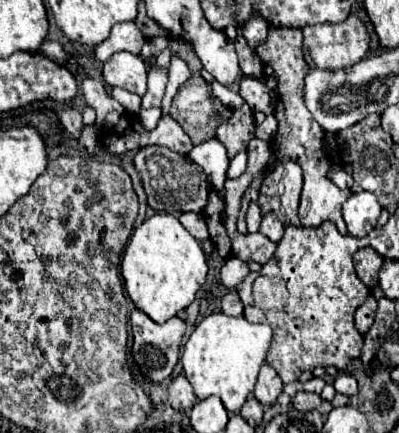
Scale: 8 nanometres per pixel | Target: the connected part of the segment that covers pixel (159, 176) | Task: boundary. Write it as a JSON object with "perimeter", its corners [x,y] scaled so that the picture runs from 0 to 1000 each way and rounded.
{"perimeter":[[[361,339],[336,363],[341,395],[351,400],[361,441],[371,450],[371,473],[386,487],[411,487],[426,497],[451,497],[461,487],[506,492],[521,469],[521,418],[501,381],[481,376],[466,358],[436,353],[421,339]]]}

